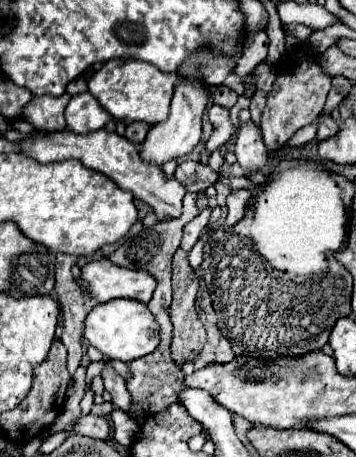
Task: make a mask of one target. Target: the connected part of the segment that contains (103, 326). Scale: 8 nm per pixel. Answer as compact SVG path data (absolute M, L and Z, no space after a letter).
M119 298L109 300L105 304L97 304L89 316L85 318L83 336L89 344L93 344L97 350L103 352L109 360L121 360L131 362L141 356L147 356L159 346L159 334L157 334L157 320L149 312L147 304L131 298Z

